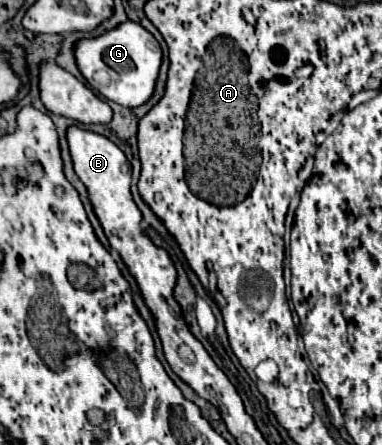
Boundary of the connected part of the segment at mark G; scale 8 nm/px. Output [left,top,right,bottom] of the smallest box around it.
[73,21,161,107]

